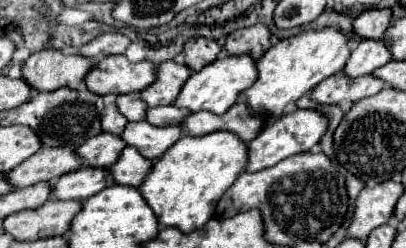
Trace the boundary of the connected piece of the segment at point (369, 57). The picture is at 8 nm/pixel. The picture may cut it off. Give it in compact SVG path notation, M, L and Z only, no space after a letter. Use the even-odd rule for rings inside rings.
M362 40L356 50L352 50L342 74L346 78L358 78L372 74L376 68L390 62L390 50L384 46L384 42L378 40Z

